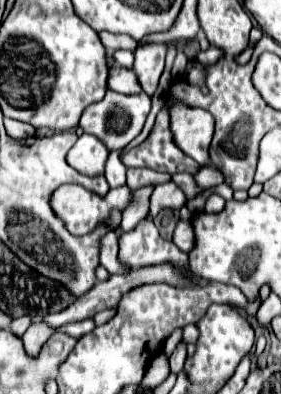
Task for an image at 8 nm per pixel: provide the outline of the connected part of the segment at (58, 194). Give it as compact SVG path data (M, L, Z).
M63 184L63 186L59 186L59 188L51 194L51 200L49 200L49 204L51 204L55 216L63 220L65 228L67 228L73 236L85 236L85 234L93 232L99 224L105 224L105 222L107 222L107 218L111 216L113 210L123 212L131 202L133 202L133 192L129 190L127 184L109 190L107 196L99 196L99 194L95 194L95 192L89 192L89 190L85 190L83 186L79 186L79 184Z

